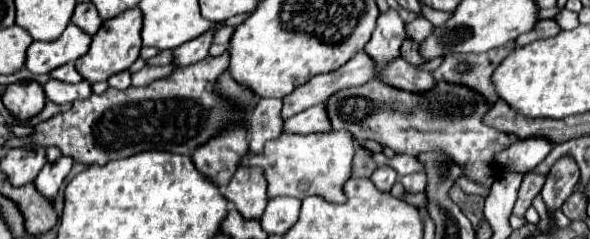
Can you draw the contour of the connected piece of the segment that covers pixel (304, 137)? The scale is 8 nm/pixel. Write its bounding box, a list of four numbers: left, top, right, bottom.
[242,104,354,202]

